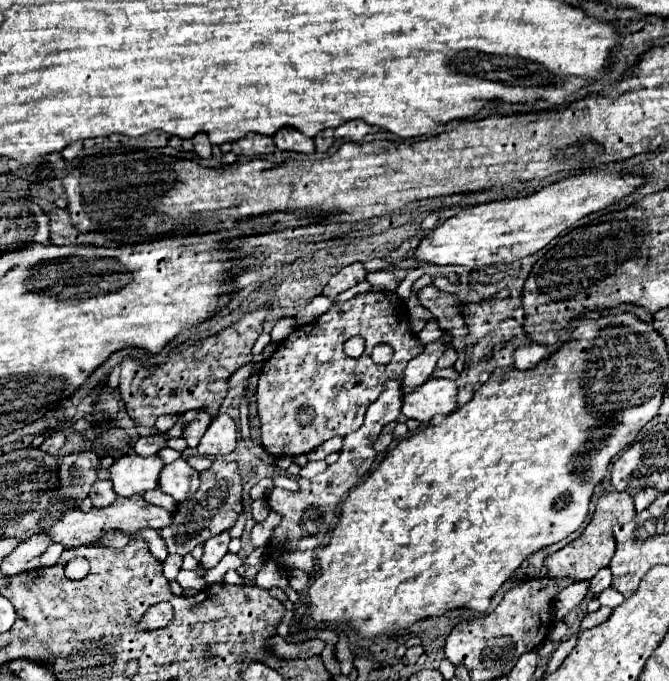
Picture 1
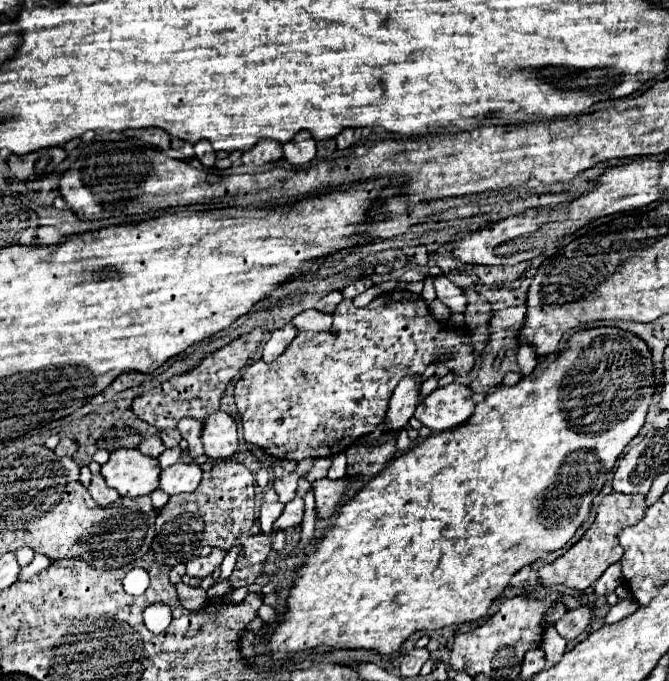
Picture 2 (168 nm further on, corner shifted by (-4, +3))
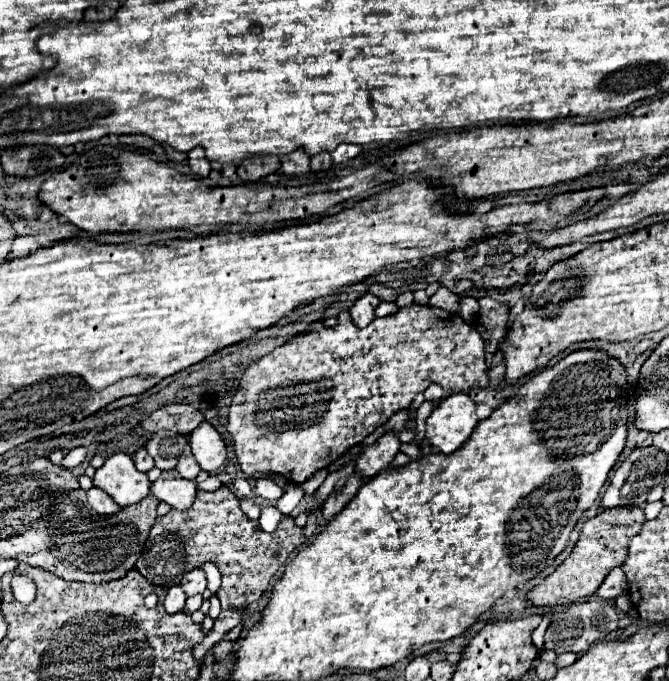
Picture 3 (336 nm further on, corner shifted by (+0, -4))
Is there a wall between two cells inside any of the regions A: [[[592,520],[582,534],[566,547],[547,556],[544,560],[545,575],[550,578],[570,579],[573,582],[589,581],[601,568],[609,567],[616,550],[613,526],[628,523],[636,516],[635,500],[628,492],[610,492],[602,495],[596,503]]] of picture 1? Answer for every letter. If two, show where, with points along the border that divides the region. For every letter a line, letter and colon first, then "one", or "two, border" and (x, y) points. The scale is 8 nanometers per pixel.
A: one

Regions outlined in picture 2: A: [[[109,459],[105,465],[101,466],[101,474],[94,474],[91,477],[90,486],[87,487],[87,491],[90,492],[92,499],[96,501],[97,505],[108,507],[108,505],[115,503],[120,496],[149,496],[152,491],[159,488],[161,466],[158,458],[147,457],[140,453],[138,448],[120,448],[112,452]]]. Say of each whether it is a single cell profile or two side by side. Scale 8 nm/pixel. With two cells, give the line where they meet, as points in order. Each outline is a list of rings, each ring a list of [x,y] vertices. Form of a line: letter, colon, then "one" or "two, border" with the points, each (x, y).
A: two, border (101, 473), (105, 482), (121, 495)

